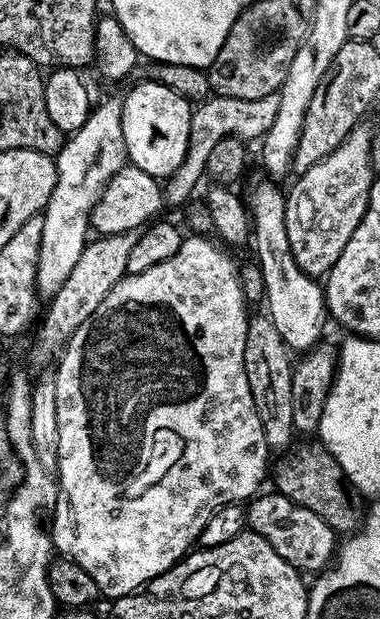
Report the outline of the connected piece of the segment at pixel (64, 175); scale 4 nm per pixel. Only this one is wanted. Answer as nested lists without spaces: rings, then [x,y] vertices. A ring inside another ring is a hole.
[[[103,101],[94,106],[86,123],[63,142],[63,148],[54,158],[57,171],[57,183],[49,203],[41,214],[41,247],[37,263],[36,287],[40,298],[50,299],[61,291],[65,279],[81,259],[81,251],[89,240],[91,212],[97,199],[103,194],[103,188],[117,175],[127,161],[127,148],[123,127],[123,102]]]

